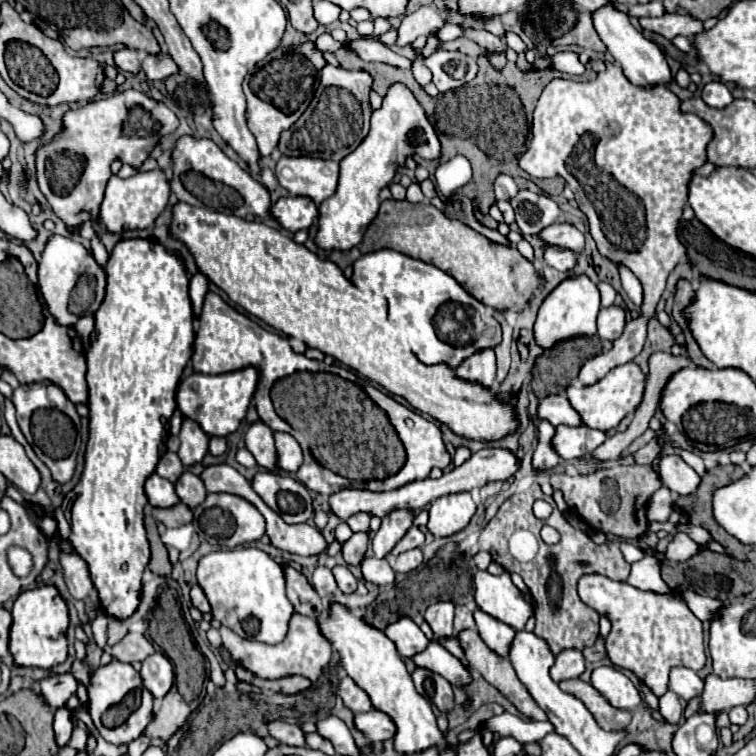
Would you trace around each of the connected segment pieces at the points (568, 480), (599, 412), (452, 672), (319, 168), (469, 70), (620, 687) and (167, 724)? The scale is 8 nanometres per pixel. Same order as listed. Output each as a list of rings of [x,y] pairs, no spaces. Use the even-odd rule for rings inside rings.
[[[613,465],[591,475],[551,475],[551,487],[563,493],[571,513],[581,517],[591,529],[623,539],[637,539],[649,527],[647,503],[661,487],[661,479],[651,465]]]
[[[631,361],[631,363],[625,363],[625,365],[613,367],[599,383],[591,385],[591,387],[571,385],[567,389],[567,397],[569,397],[569,403],[573,405],[573,409],[581,415],[581,419],[587,427],[593,427],[593,429],[599,429],[599,431],[609,431],[609,429],[617,427],[619,421],[627,413],[635,411],[635,407],[643,399],[643,387],[645,387],[645,375],[639,369],[639,365],[635,365]]]
[[[431,641],[427,649],[419,655],[413,655],[411,661],[415,663],[415,667],[423,667],[445,677],[451,685],[467,687],[467,683],[471,681],[471,673],[465,669],[465,665],[437,641]]]
[[[281,157],[277,161],[275,175],[291,195],[311,197],[319,205],[337,189],[339,163],[331,159]]]
[[[437,51],[421,59],[431,69],[433,83],[441,93],[457,89],[477,75],[477,59],[459,51]]]
[[[597,667],[591,675],[591,685],[617,709],[635,711],[641,705],[639,691],[631,679],[615,667]]]
[[[173,687],[165,697],[161,709],[153,715],[153,721],[147,725],[145,735],[149,739],[163,739],[167,741],[179,727],[185,725],[191,707],[183,701],[177,687]]]

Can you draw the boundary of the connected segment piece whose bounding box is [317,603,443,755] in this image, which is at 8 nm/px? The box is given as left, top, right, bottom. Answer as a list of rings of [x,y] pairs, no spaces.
[[[331,603],[329,611],[325,611],[319,619],[321,635],[333,645],[337,653],[337,661],[347,671],[347,675],[371,697],[371,703],[375,709],[387,713],[395,725],[395,749],[399,753],[411,755],[417,751],[427,749],[429,745],[437,745],[443,735],[437,727],[433,707],[427,699],[423,699],[413,685],[411,675],[407,673],[405,663],[401,661],[395,643],[377,627],[369,625],[363,617],[353,615],[345,605]]]

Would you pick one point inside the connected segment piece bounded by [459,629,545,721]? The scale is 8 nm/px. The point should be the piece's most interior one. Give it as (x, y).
(498, 670)

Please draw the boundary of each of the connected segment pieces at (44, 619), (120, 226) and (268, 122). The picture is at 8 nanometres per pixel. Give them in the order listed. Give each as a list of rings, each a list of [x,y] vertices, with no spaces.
[[[43,585],[43,587],[23,591],[15,599],[11,615],[13,615],[13,625],[11,625],[9,651],[17,665],[51,669],[51,667],[61,665],[67,659],[69,611],[67,611],[67,603],[59,595],[57,587]]]
[[[153,169],[145,173],[137,173],[129,179],[119,179],[113,175],[107,183],[105,189],[105,199],[99,209],[99,223],[107,227],[111,233],[119,231],[129,231],[129,229],[145,229],[153,225],[153,221],[163,213],[163,209],[169,203],[171,187],[169,187],[169,177],[165,175],[163,169]]]
[[[247,76],[242,84],[247,102],[245,113],[247,125],[249,125],[249,131],[257,139],[259,153],[261,155],[271,155],[271,151],[279,143],[281,131],[289,129],[301,117],[303,111],[295,111],[295,115],[285,115],[285,111],[279,111],[279,107],[275,107],[273,103],[267,103],[267,101],[259,99],[251,91],[249,80],[250,76]]]

